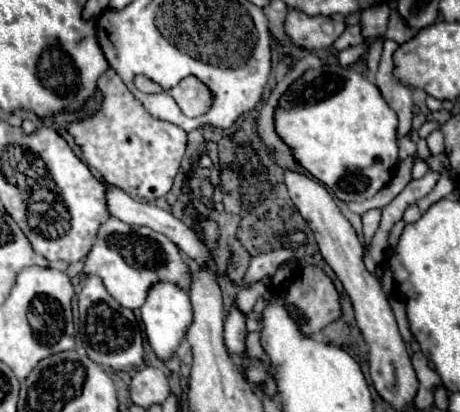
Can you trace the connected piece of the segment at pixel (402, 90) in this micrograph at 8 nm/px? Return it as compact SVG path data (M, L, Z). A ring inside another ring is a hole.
M384 40L384 52L382 52L382 58L380 58L378 72L376 72L376 86L380 88L388 106L396 112L396 116L398 116L398 134L404 136L412 128L414 102L412 102L412 90L408 86L404 86L394 76L392 54L396 50L398 50L398 44L394 40Z

